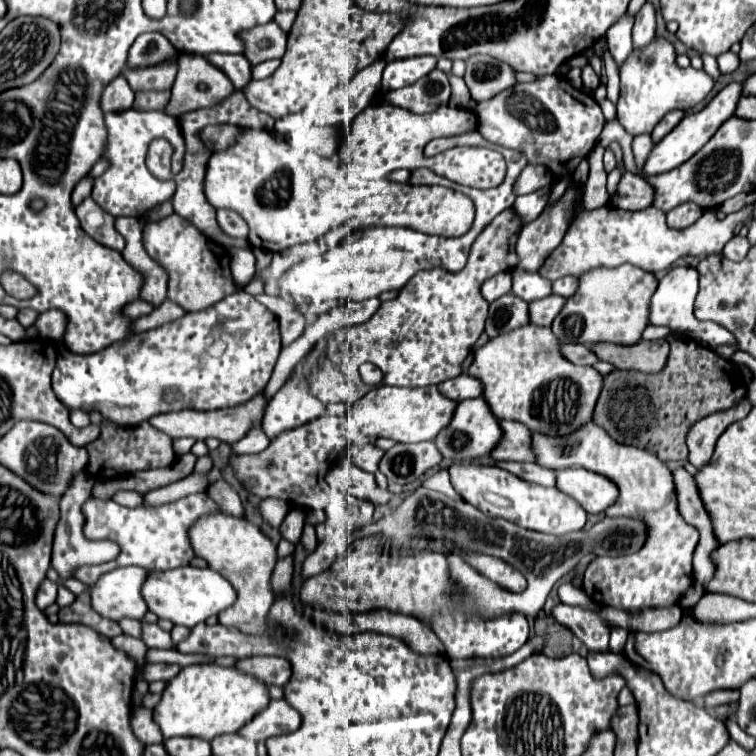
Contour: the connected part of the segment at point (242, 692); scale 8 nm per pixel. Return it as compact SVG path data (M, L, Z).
M212 663L184 667L168 681L160 703L154 707L154 721L164 739L170 737L202 737L212 741L224 733L236 733L258 711L268 705L268 689L258 679L236 671L234 667L218 667Z

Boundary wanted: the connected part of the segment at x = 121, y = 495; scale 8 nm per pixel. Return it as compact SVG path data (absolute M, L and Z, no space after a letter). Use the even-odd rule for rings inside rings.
M118 491L112 499L118 505L126 505L126 507L134 507L134 505L140 505L142 503L142 495L140 493L134 493L134 491Z

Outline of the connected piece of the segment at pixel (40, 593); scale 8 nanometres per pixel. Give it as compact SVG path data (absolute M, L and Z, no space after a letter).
M44 579L36 591L36 605L38 609L46 609L48 605L52 605L56 601L56 591L58 591L58 585L52 583L50 579Z

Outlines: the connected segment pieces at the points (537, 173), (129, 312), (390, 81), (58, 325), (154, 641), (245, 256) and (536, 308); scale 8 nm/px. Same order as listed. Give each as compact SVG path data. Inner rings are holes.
M528 165L520 173L520 177L518 177L516 185L514 185L514 191L518 195L526 195L526 193L532 193L532 191L542 189L546 185L552 185L552 181L554 181L552 173L546 167L542 167L542 165Z
M138 299L138 301L132 301L130 305L126 305L126 317L130 317L130 319L138 319L138 317L144 317L146 313L150 313L152 309L154 309L154 307L152 307L150 303Z
M428 55L398 59L388 63L382 75L382 91L394 91L412 85L420 77L428 75L436 67L436 63L438 59Z
M50 309L39 315L34 326L38 329L40 336L60 341L62 333L66 331L66 317L62 317L58 309Z
M142 625L142 641L148 647L156 647L156 649L172 649L172 639L168 631L162 631L158 625Z
M230 249L232 255L232 275L236 283L242 287L250 283L250 279L256 273L256 257L250 249Z
M550 295L546 299L538 299L530 303L530 323L540 325L540 327L550 327L554 317L560 313L560 309L564 307L566 299L558 297L558 295Z

